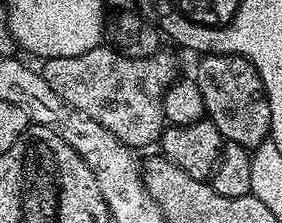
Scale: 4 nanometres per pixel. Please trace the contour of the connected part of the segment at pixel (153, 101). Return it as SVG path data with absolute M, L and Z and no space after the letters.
M100 44L81 56L48 58L42 63L45 84L77 112L97 120L126 146L154 147L165 129L163 97L176 81L175 58L166 52L148 58L130 58L118 54L110 45Z

